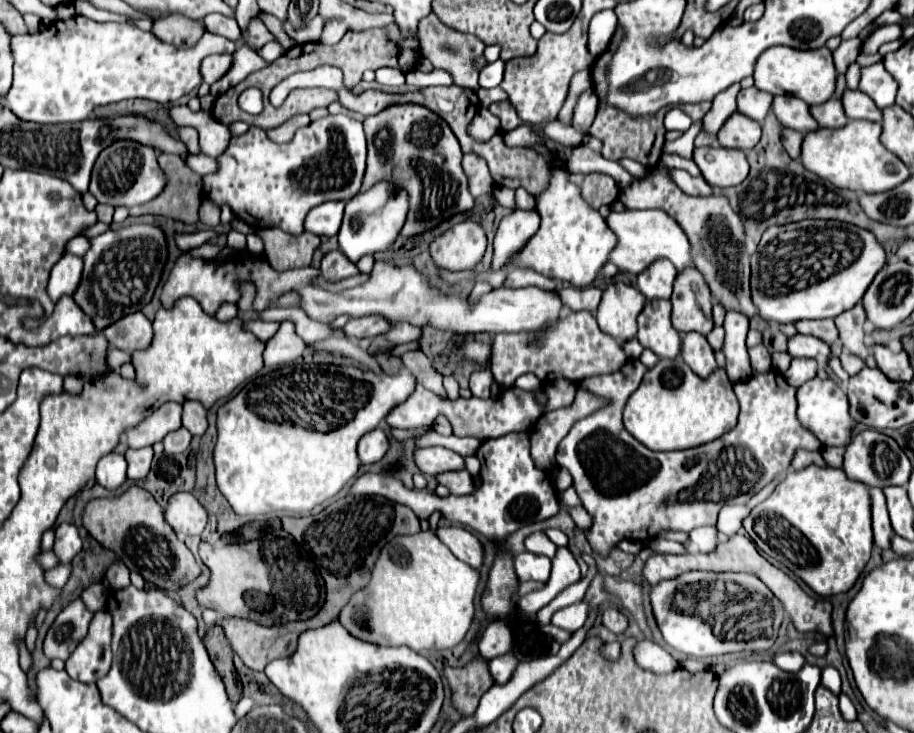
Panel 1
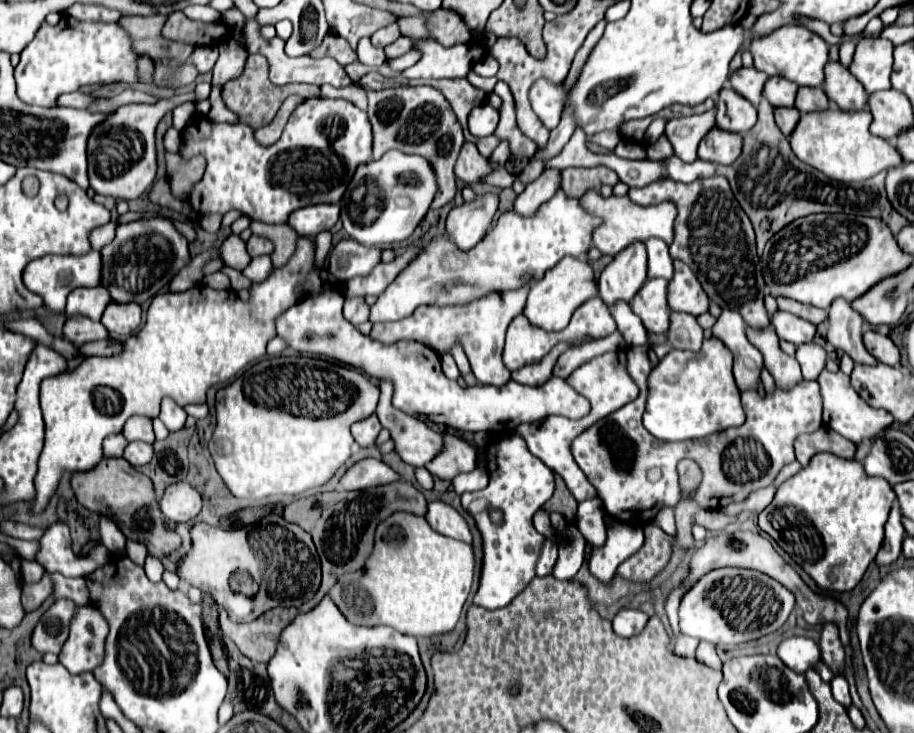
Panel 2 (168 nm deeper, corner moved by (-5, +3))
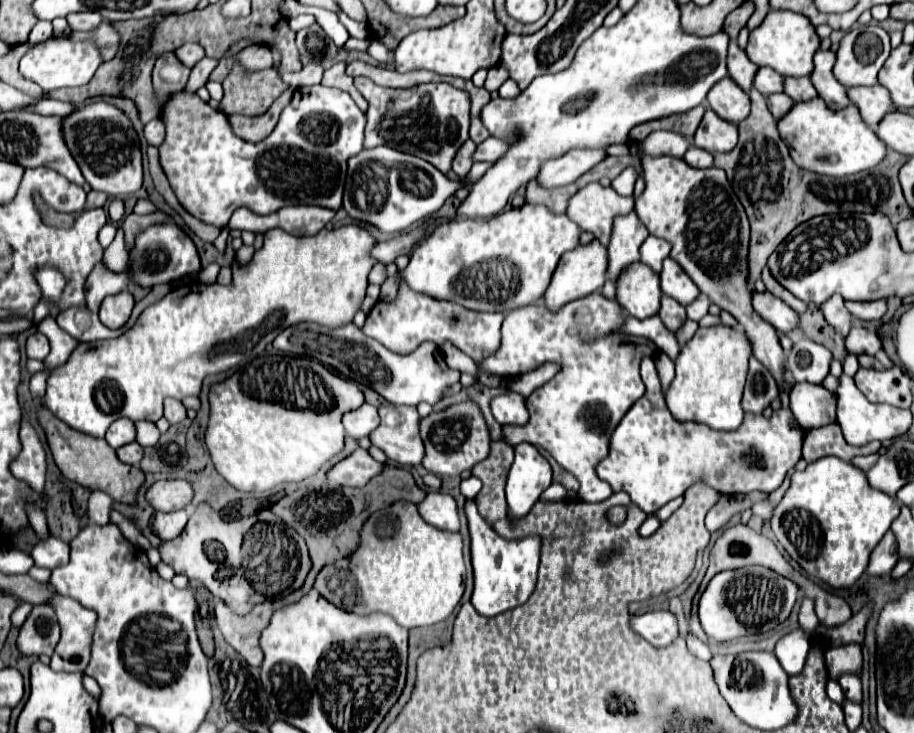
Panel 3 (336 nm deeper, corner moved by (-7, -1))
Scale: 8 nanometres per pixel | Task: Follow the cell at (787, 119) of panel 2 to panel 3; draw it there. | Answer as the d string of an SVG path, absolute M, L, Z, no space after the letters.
M773 93L767 97L767 105L769 105L769 111L773 113L775 119L783 117L783 113L787 113L793 105L793 99L787 95L787 93Z

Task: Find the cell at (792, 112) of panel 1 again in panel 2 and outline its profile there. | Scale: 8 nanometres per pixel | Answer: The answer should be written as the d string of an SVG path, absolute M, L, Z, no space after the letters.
M769 79L765 83L763 97L773 105L773 107L795 107L795 97L797 97L797 85L789 83L787 79Z

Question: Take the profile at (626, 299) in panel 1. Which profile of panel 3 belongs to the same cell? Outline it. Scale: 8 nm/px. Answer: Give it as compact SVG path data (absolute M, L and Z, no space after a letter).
M635 211L627 215L617 215L613 219L613 231L609 241L609 277L615 281L623 267L633 261L639 261L639 247L647 239L649 231L641 223Z

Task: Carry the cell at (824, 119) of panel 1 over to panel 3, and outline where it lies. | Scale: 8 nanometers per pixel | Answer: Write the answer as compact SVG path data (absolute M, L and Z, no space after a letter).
M787 77L783 81L783 91L793 99L793 101L809 101L817 97L817 91L809 77Z

